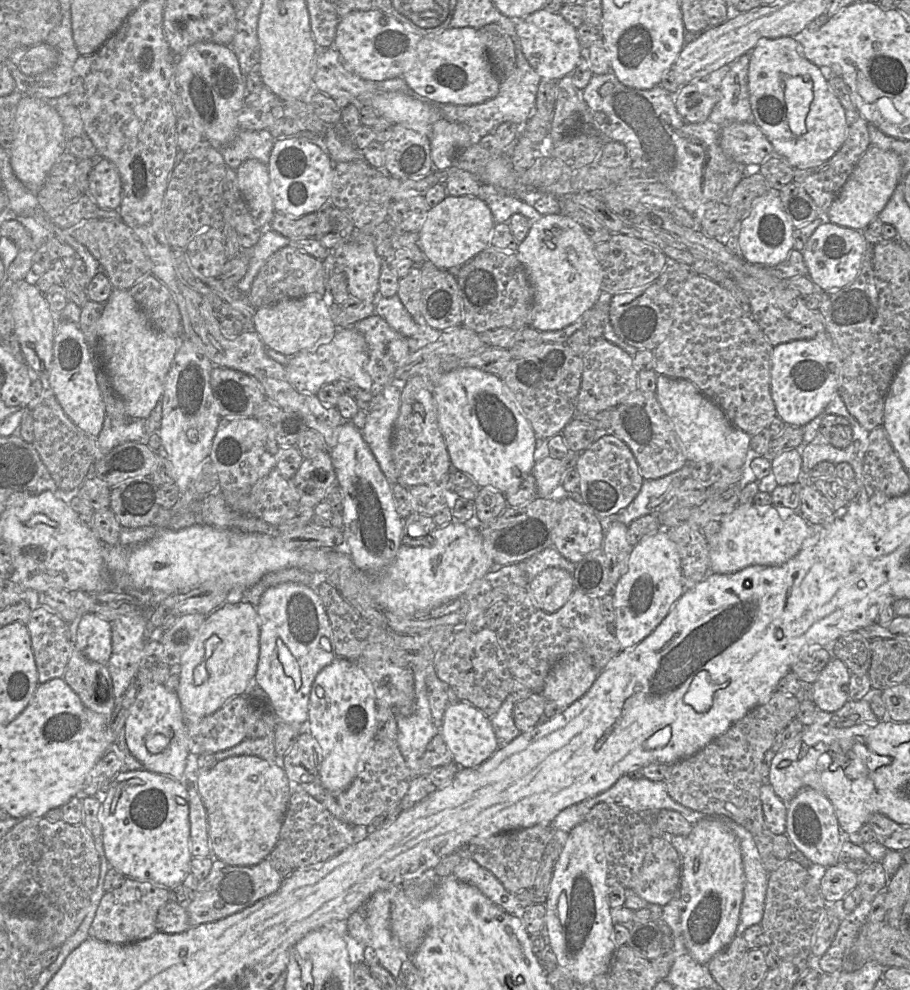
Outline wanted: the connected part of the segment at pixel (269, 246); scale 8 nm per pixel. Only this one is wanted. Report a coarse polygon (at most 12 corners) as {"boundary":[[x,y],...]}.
{"boundary":[[264,229],[249,252],[249,267],[236,288],[248,294],[260,269],[289,245],[281,233]]}

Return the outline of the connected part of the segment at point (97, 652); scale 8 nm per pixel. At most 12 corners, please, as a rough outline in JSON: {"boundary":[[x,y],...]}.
{"boundary":[[80,616],[74,649],[107,665],[111,622]]}

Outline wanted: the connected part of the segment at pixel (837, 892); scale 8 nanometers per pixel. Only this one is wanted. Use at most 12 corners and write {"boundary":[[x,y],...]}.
{"boundary":[[827,867],[819,883],[829,904],[840,904],[858,885],[858,873]]}

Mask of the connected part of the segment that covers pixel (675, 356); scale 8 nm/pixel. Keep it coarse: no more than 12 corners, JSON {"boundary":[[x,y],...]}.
{"boundary":[[729,292],[675,295],[658,375],[753,436],[777,416],[772,350]]}

